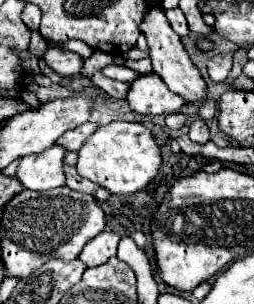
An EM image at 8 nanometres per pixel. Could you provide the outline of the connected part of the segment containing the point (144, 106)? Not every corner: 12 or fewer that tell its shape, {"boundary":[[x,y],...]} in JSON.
{"boundary":[[157,74],[131,82],[129,108],[143,116],[177,112],[185,100]]}

